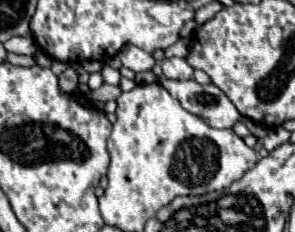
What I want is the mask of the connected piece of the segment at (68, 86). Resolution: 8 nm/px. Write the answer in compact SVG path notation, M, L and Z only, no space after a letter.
M68 64L68 68L58 76L58 80L60 80L62 90L66 90L66 92L70 92L70 94L76 92L76 86L78 86L78 74L76 74L76 70L74 70L70 64Z

